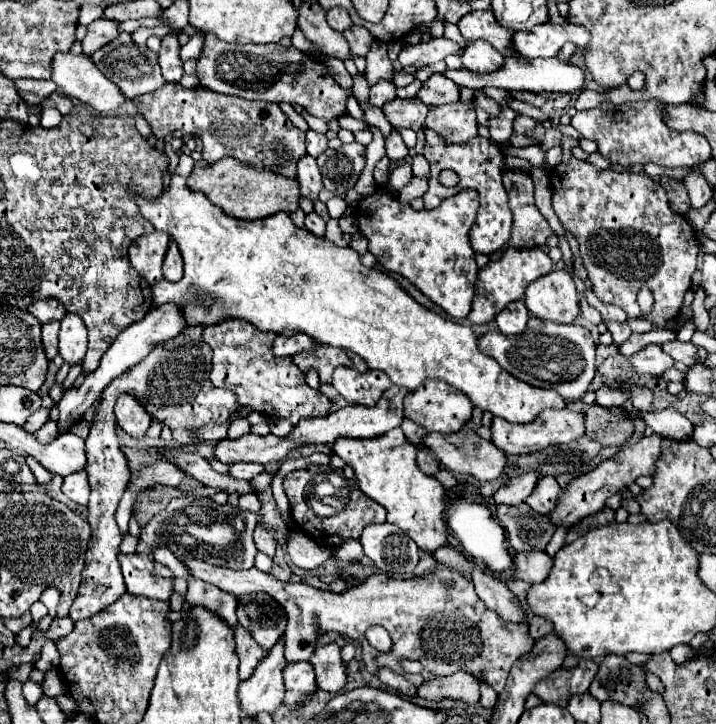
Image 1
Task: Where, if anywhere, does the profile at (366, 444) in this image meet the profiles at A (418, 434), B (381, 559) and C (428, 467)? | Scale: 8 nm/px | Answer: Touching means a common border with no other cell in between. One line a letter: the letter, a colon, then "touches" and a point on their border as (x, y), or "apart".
A: touches (407, 437)
B: touches (405, 532)
C: touches (418, 464)

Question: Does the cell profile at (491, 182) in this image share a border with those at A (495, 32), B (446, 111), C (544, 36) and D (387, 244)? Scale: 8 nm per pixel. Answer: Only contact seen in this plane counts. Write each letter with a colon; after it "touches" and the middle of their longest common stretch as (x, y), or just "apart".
A: apart
B: touches (445, 138)
C: apart
D: touches (475, 215)

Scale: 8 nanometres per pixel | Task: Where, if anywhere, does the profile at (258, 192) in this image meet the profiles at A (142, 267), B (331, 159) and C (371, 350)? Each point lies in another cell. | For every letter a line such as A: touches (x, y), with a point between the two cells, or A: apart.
A: apart
B: apart
C: touches (227, 213)

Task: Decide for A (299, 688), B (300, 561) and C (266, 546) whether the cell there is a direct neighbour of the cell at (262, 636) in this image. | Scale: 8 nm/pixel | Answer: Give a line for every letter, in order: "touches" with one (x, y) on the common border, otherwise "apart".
A: apart
B: apart
C: apart

